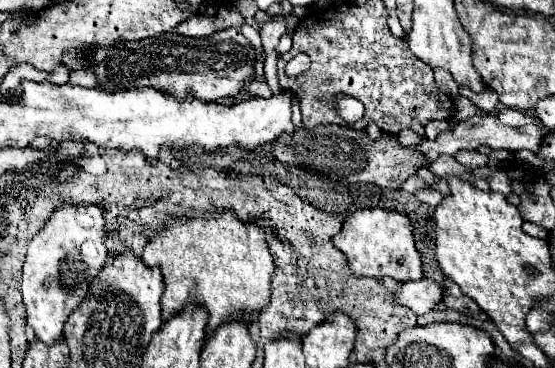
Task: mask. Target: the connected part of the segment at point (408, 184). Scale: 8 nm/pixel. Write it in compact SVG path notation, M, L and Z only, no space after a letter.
M412 175L412 177L408 177L406 181L404 181L404 185L402 185L402 189L404 191L408 191L408 193L416 193L416 191L420 191L420 189L428 189L430 185L426 185L422 179L420 179L420 175Z

